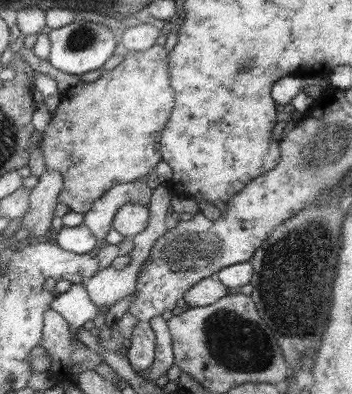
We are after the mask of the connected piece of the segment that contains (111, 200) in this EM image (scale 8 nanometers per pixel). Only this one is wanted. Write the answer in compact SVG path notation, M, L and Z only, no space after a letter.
M143 181L118 183L107 191L84 213L82 224L91 230L98 243L104 239L117 210L126 203L147 206L152 190Z

